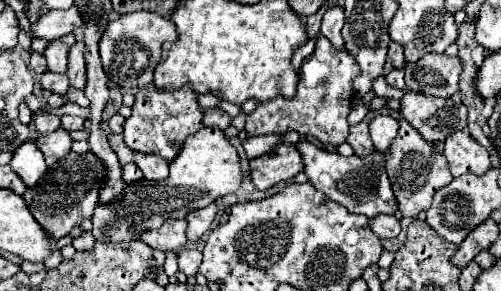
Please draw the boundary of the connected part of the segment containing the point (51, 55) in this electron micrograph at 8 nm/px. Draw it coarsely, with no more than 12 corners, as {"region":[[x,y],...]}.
{"region":[[73,34],[51,40],[45,48],[47,70],[65,74]]}

